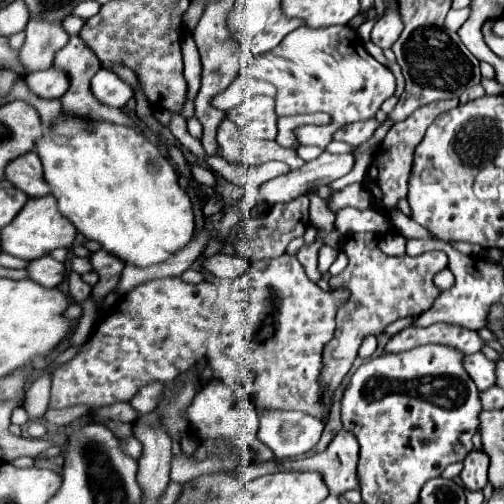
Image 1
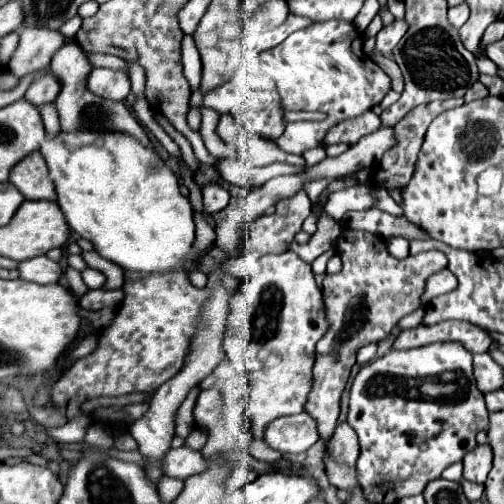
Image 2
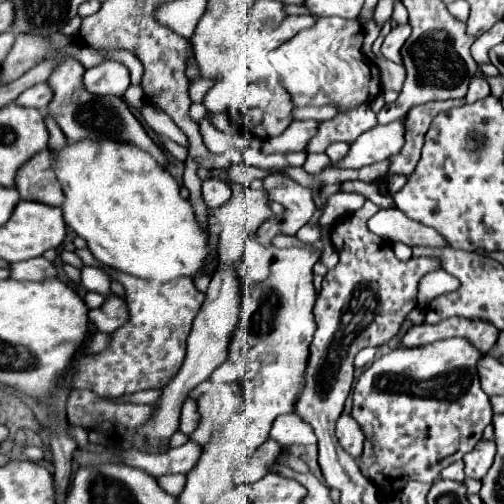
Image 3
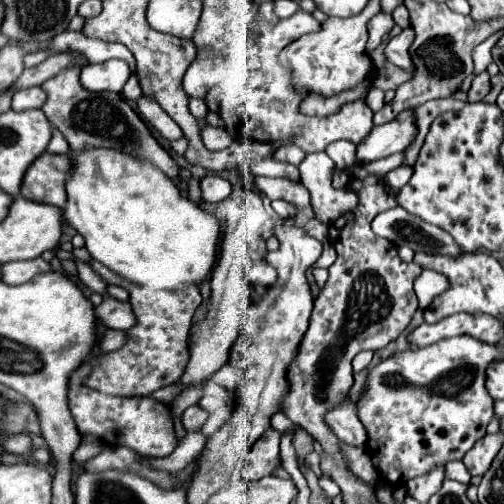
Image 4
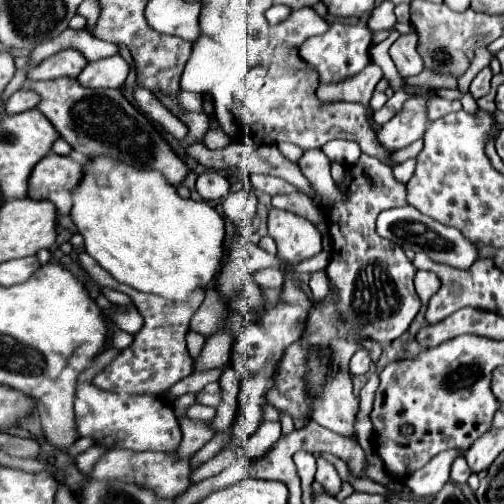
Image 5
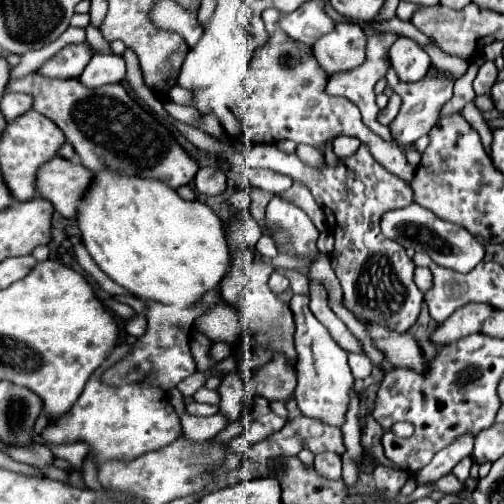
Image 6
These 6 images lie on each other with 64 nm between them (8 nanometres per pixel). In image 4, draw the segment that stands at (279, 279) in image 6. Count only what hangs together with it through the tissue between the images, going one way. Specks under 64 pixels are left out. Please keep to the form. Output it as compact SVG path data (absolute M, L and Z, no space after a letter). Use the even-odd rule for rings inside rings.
M254 262L252 268L248 270L248 280L252 284L260 284L260 286L272 286L276 282L276 268L272 268L266 262Z

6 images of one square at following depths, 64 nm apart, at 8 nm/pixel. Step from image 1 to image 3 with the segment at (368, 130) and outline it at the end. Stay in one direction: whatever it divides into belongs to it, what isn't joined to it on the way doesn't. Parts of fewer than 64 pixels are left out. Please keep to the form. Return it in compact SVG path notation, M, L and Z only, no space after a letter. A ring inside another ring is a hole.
M368 104L354 106L332 120L320 122L318 134L310 138L306 152L324 152L332 142L348 142L352 144L360 134L376 126L376 114Z

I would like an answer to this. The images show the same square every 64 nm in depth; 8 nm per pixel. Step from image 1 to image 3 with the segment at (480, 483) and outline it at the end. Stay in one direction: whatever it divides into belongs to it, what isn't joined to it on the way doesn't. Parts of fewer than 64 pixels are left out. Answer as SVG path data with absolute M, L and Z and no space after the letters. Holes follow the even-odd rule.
M480 440L476 444L476 448L464 456L466 476L468 478L482 478L488 472L488 468L492 466L494 454L496 454L494 440Z

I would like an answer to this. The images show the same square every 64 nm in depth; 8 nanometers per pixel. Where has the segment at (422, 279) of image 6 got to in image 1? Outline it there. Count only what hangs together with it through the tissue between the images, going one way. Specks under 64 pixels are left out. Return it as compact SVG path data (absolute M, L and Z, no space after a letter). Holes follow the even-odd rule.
M444 268L442 272L438 272L436 276L434 276L434 284L436 284L436 288L438 290L448 290L448 288L452 288L454 286L454 276L452 276L452 272L448 270L448 268Z

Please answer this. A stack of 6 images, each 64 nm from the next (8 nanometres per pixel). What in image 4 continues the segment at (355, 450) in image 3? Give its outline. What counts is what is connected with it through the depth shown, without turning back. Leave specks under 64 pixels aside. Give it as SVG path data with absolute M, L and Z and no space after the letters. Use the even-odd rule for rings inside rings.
M346 394L344 400L324 416L324 422L330 426L330 430L334 430L334 434L342 442L364 446L366 430L358 418L358 406L350 400L350 394Z

